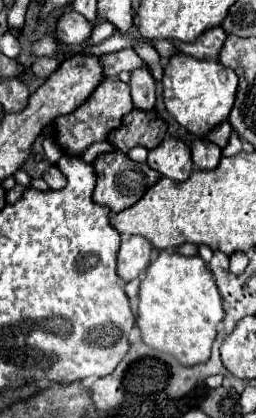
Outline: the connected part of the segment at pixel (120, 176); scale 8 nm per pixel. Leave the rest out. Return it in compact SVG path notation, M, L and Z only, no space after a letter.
M120 151L100 155L94 161L94 169L96 169L96 175L98 175L94 199L96 199L96 203L110 207L110 211L114 211L114 213L122 211L126 207L132 207L162 177L158 171L148 167L148 163L136 163L126 153L120 153Z

